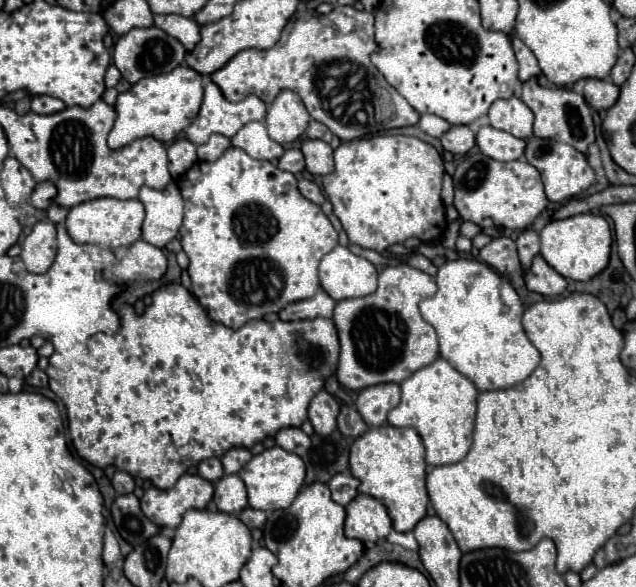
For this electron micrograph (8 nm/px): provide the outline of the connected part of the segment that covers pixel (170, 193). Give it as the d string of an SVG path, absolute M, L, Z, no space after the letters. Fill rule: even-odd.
M169 183L165 189L143 187L139 191L139 201L147 211L141 239L163 249L177 237L183 221L183 197L179 187L175 183Z

